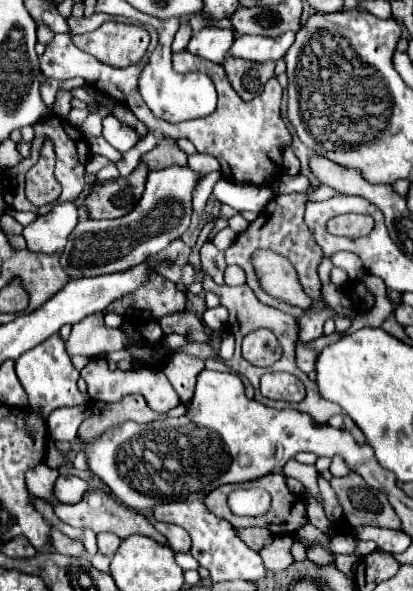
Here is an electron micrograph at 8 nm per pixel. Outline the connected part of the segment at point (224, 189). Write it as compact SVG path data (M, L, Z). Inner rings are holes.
M223 177L215 183L212 194L218 201L230 205L237 212L256 213L263 211L275 196L270 186L237 185L237 183L227 183Z

